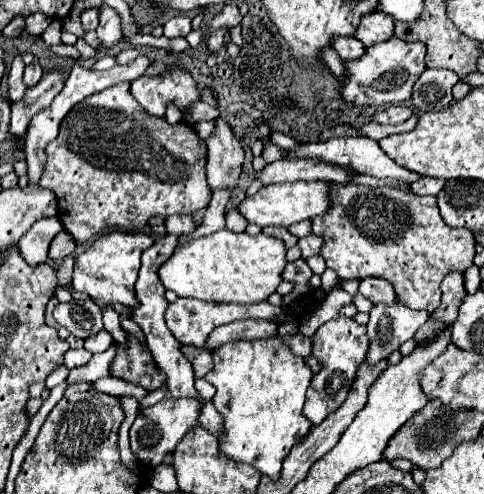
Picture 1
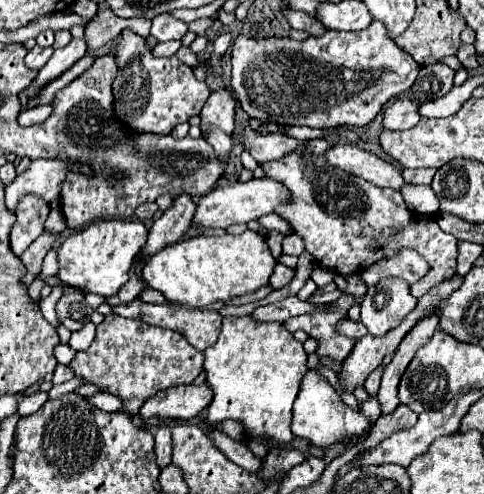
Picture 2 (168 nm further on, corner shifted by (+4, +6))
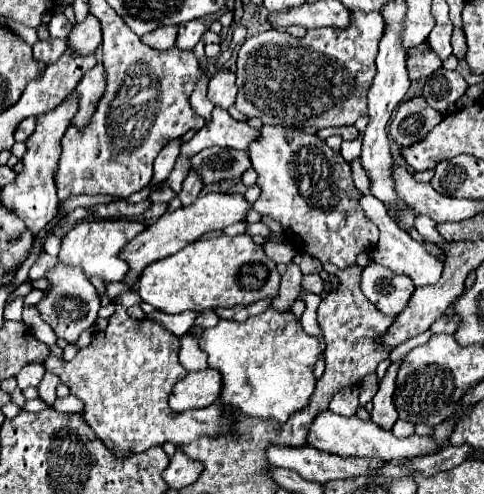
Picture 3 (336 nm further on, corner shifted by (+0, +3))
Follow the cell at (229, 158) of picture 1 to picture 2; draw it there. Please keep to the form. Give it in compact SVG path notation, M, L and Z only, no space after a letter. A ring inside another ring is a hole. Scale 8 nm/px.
M226 88L216 90L210 94L210 98L206 100L206 104L200 112L200 118L202 118L200 126L218 126L226 134L232 134L234 110L236 110L236 100L234 100L232 92Z

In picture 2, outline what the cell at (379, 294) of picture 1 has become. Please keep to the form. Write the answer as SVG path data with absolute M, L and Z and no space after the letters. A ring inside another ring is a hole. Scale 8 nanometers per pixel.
M406 248L400 250L400 254L394 258L382 258L380 262L374 262L374 266L362 272L362 280L366 282L366 286L374 286L380 278L396 276L406 280L408 284L414 284L426 272L428 272L428 262L416 250Z

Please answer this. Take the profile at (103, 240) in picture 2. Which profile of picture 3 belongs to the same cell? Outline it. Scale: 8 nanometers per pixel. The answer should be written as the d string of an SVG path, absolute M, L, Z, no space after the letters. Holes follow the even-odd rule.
M112 219L112 221L82 221L74 225L62 239L62 249L60 249L60 263L80 267L88 279L100 277L104 283L116 283L124 281L128 273L128 263L120 259L120 251L140 233L144 231L146 225L142 221L134 219Z

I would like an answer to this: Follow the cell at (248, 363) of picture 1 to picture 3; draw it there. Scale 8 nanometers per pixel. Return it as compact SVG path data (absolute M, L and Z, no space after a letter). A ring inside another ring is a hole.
M270 307L262 315L248 317L242 323L234 319L222 319L216 327L210 327L204 331L200 349L208 353L208 365L220 371L222 375L220 403L224 409L238 409L240 413L248 417L270 419L270 421L276 421L278 425L284 425L292 413L308 405L308 399L314 393L316 379L312 375L312 369L316 359L324 351L324 341L318 337L306 335L290 311L278 313L276 309Z

